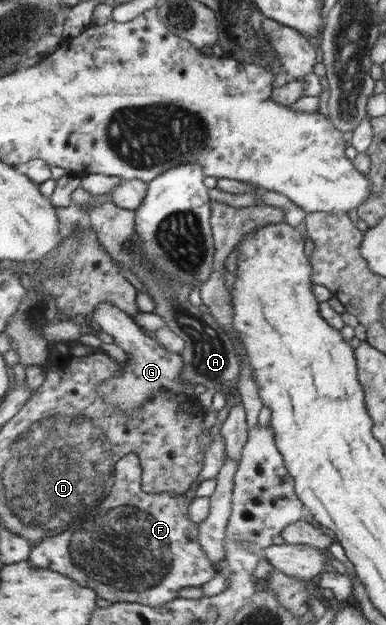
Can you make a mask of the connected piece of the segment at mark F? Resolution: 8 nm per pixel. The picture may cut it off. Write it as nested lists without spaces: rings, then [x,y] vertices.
[[[135,453],[124,455],[120,462],[116,465],[116,482],[112,494],[110,494],[96,510],[91,510],[90,514],[83,516],[79,521],[76,521],[74,526],[68,533],[57,534],[56,536],[49,536],[43,541],[33,546],[29,560],[37,567],[44,567],[48,570],[60,571],[60,574],[68,575],[70,578],[76,579],[82,586],[92,587],[100,597],[112,603],[140,603],[146,606],[164,606],[171,600],[179,597],[180,591],[190,586],[202,587],[210,582],[217,573],[214,563],[211,558],[206,554],[199,536],[199,523],[194,522],[189,514],[190,505],[193,500],[186,498],[186,496],[174,496],[174,494],[151,494],[143,490],[143,473],[138,468],[138,456]]]

